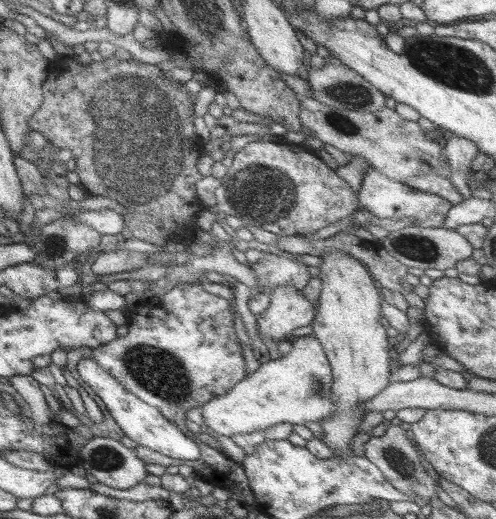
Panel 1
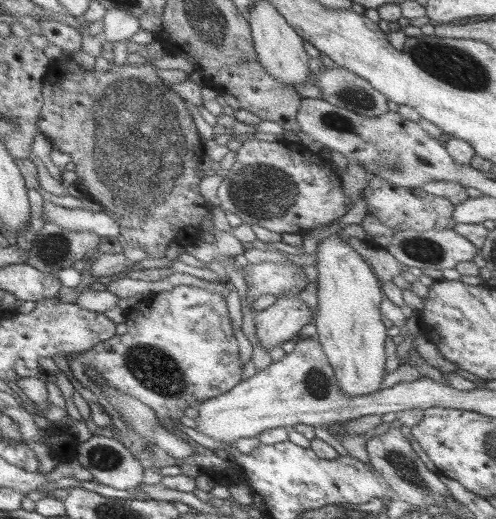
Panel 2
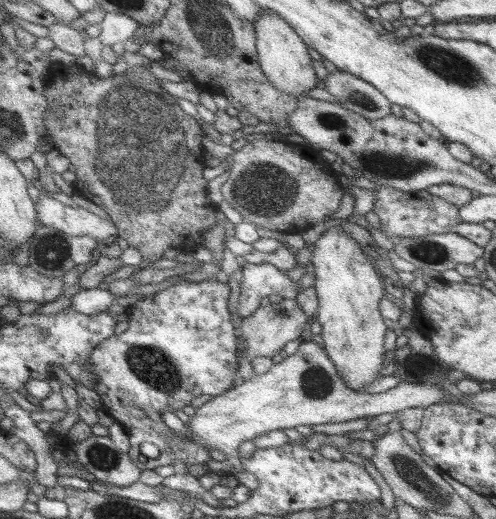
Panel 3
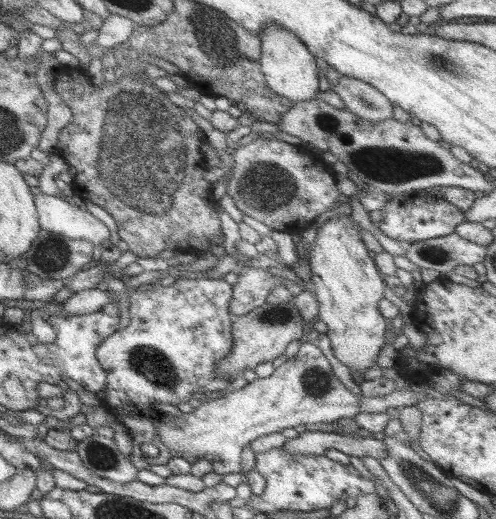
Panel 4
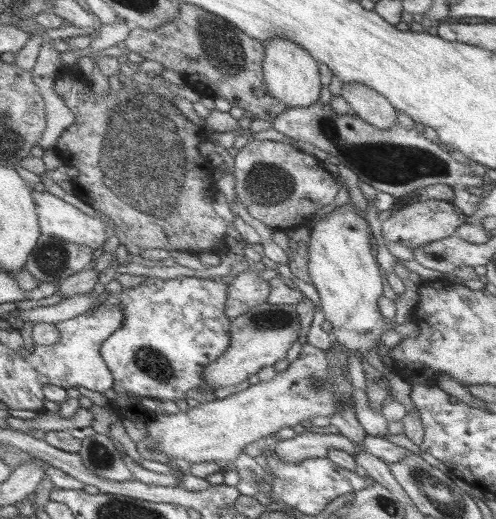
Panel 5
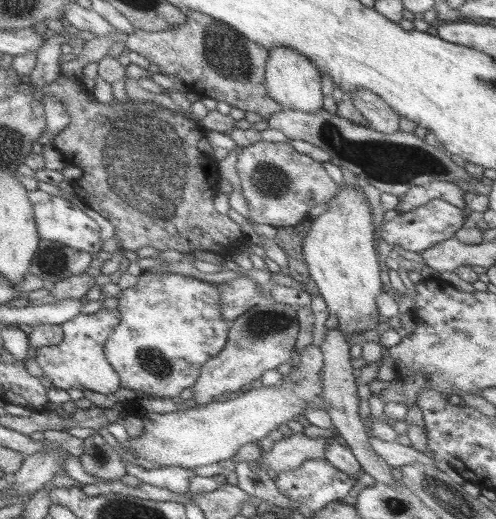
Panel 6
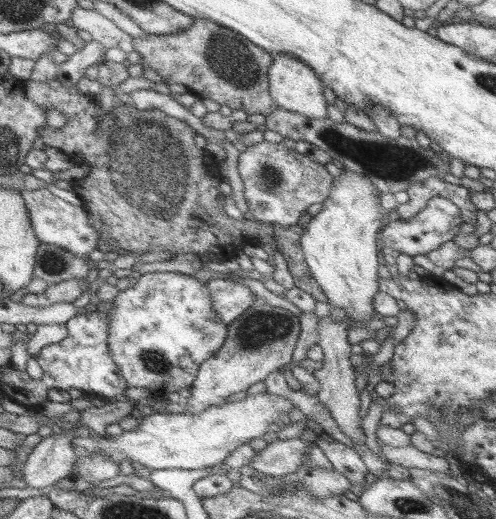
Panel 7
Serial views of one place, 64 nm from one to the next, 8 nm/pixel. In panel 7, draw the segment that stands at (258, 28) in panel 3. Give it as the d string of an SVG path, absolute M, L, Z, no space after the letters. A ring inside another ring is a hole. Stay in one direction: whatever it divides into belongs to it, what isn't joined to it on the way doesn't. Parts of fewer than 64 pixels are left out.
M276 54L267 69L268 94L277 109L294 112L310 118L325 118L327 102L323 97L323 86L315 73L293 56Z

